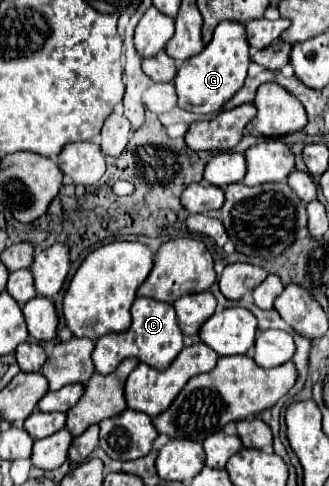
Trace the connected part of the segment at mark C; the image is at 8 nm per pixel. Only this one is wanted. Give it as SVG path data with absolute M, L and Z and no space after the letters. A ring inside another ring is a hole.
M136 297L132 305L132 327L126 333L108 333L106 337L100 337L96 341L92 361L96 371L102 375L112 373L126 357L136 357L154 369L166 369L182 347L182 331L178 327L174 307L150 297Z

